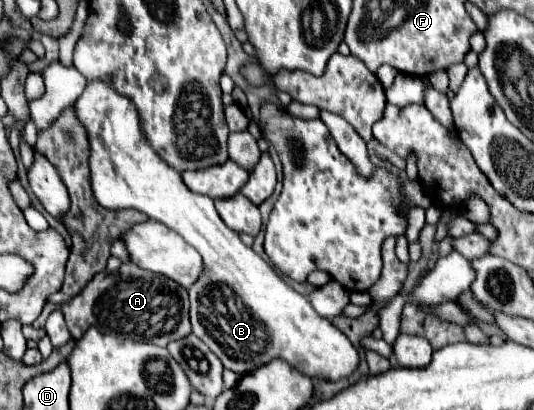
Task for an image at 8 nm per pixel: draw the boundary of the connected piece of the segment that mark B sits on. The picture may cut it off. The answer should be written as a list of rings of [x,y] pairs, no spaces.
[[[90,81],[84,93],[74,103],[78,119],[86,125],[90,135],[90,171],[92,171],[92,189],[98,203],[106,209],[138,209],[146,213],[150,219],[164,223],[168,229],[176,231],[186,243],[190,243],[204,261],[206,275],[202,275],[190,289],[190,321],[192,333],[202,339],[208,349],[216,353],[216,357],[224,363],[226,369],[232,369],[240,375],[246,375],[274,359],[288,361],[296,371],[308,377],[320,377],[326,381],[338,381],[350,377],[360,363],[356,347],[350,339],[334,327],[326,317],[320,317],[310,301],[296,293],[286,281],[274,271],[274,267],[264,261],[252,247],[244,245],[236,231],[228,229],[220,219],[214,201],[210,197],[202,197],[192,193],[178,171],[174,171],[164,159],[160,159],[148,141],[142,135],[136,107],[130,99],[118,95],[110,85],[102,81]]]

